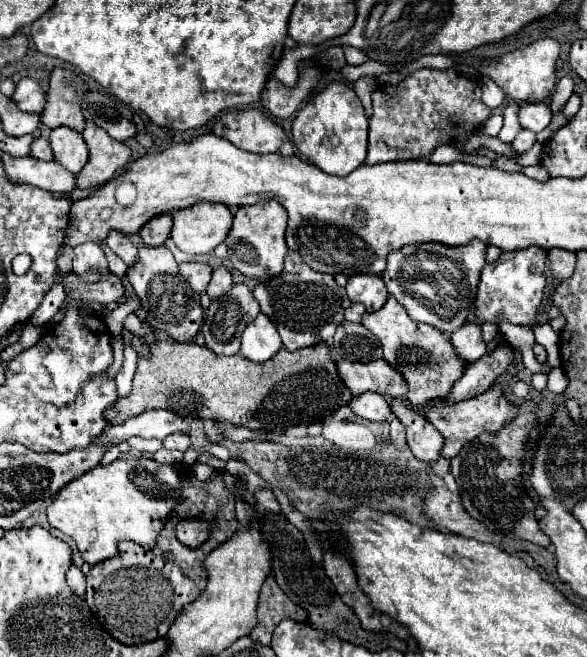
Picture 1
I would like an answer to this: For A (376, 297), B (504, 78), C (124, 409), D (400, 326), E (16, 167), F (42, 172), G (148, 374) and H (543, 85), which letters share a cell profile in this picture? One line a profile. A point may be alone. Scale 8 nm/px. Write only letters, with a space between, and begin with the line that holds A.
A
B H
C G
D
E F

